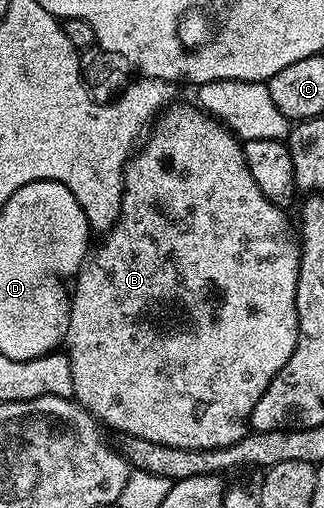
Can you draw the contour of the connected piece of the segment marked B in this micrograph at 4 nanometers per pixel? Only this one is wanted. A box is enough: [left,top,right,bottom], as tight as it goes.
[64,103,300,449]

